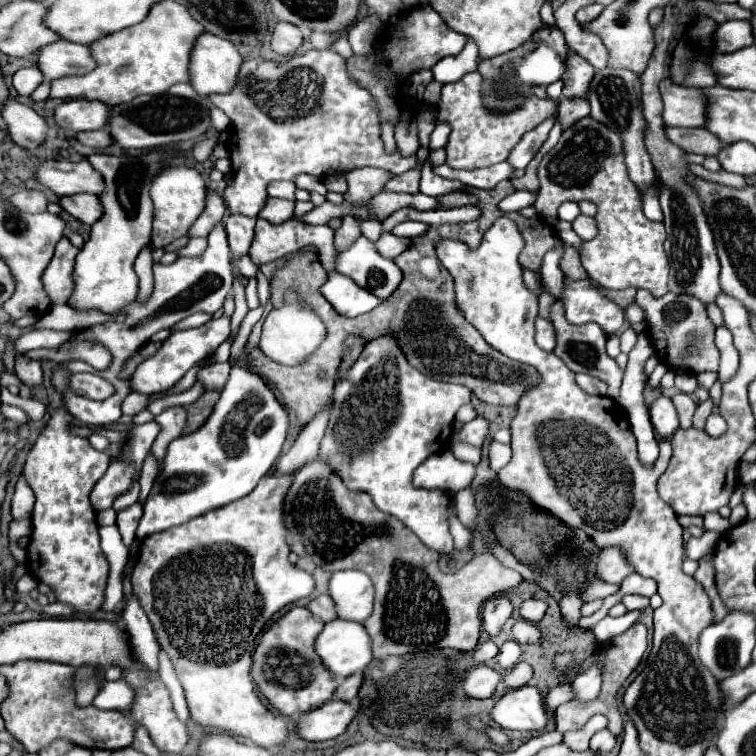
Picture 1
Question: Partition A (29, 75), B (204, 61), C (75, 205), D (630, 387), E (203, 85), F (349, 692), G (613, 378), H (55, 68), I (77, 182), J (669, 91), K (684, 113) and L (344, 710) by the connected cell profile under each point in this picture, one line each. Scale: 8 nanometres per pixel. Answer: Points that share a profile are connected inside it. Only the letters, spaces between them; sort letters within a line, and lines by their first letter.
A
B E
C
D
F
G
H
I
J K
L

